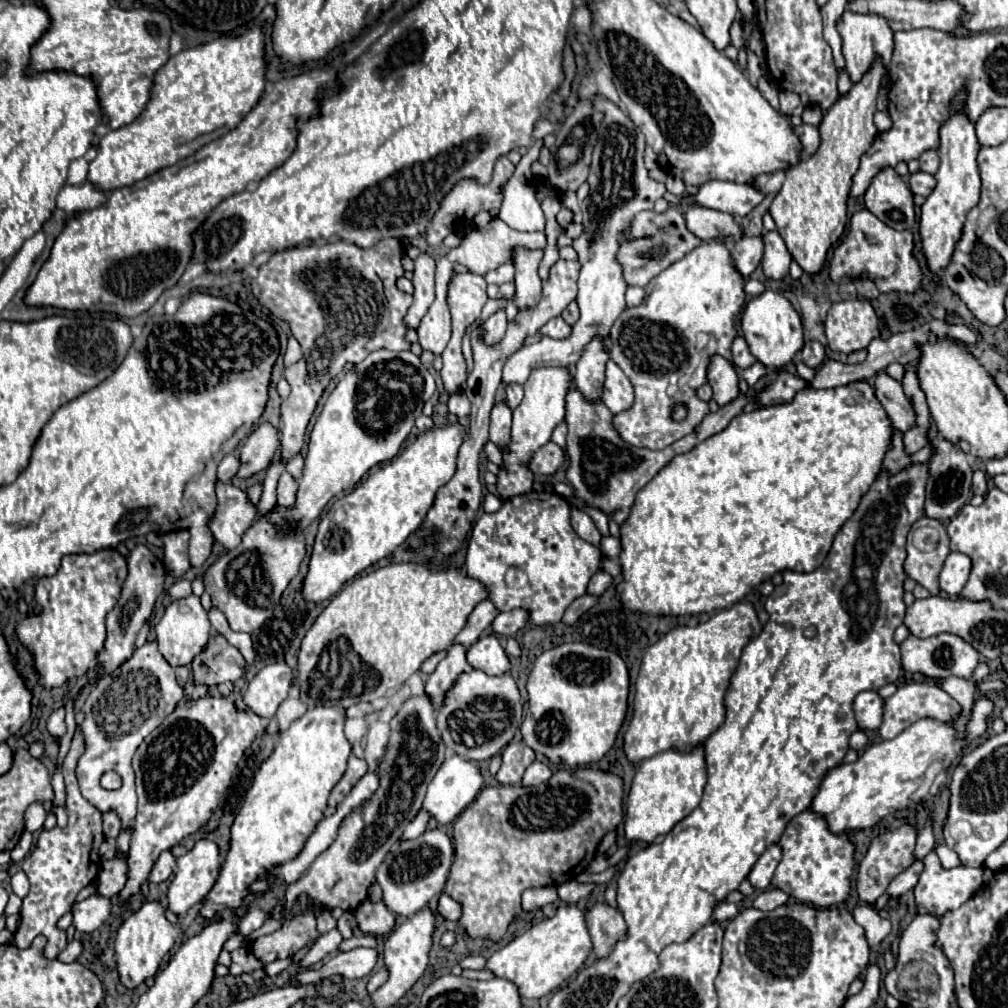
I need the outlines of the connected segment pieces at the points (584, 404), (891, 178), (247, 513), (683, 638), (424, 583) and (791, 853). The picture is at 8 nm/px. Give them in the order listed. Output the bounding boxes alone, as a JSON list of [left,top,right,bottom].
[[566,383,684,513],[864,167,916,231],[210,483,256,549],[624,601,762,763],[296,563,484,707],[772,809,856,907]]

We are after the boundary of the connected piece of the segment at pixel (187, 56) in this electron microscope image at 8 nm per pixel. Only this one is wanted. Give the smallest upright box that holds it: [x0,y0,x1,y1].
[88,23,266,191]

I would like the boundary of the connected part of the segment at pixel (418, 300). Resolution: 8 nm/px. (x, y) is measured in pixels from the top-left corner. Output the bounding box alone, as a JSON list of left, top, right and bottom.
[404,253,436,329]

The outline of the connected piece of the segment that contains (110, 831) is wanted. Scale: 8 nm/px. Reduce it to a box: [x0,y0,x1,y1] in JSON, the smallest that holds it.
[104,813,120,837]

